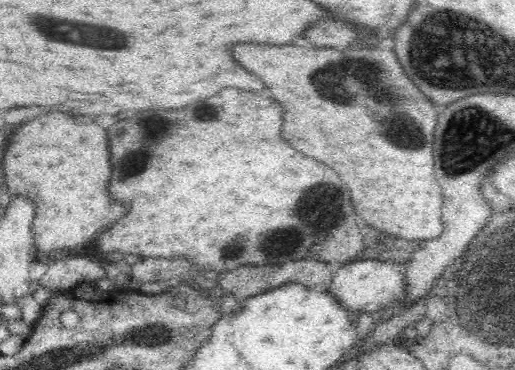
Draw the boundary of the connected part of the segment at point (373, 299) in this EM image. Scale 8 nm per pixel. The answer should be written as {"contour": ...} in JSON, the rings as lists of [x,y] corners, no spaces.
{"contour":[[[378,255],[366,260],[348,261],[333,275],[328,285],[328,292],[338,297],[348,312],[362,311],[362,313],[366,312],[371,315],[392,305],[399,306],[402,299],[406,297],[407,284],[404,271],[405,267],[399,262],[390,263]]]}

